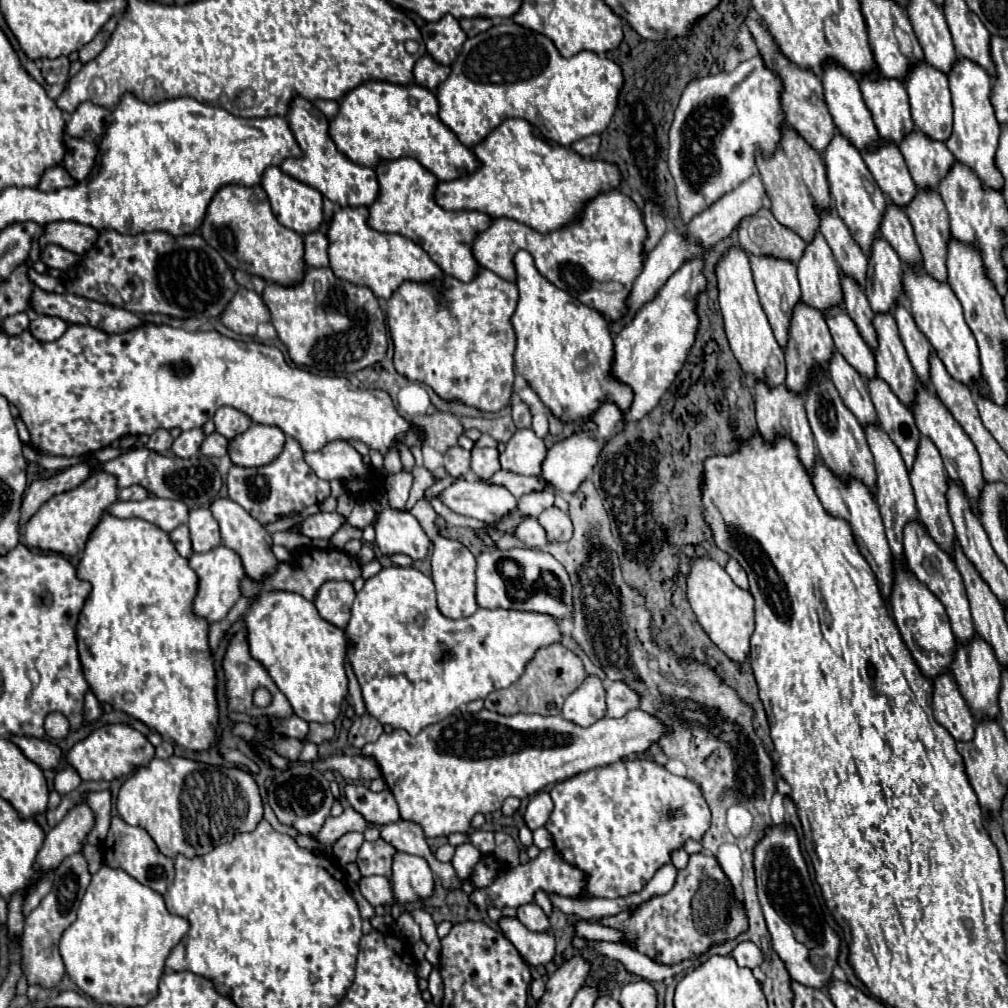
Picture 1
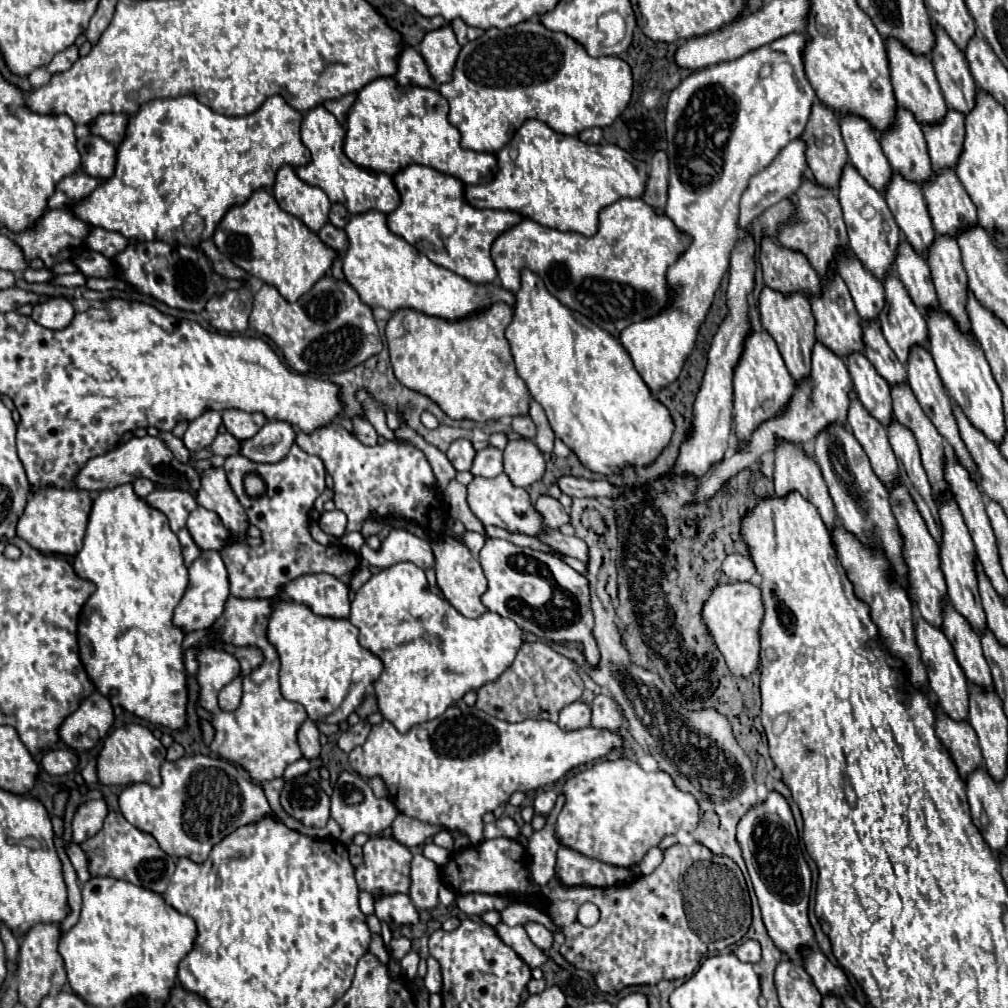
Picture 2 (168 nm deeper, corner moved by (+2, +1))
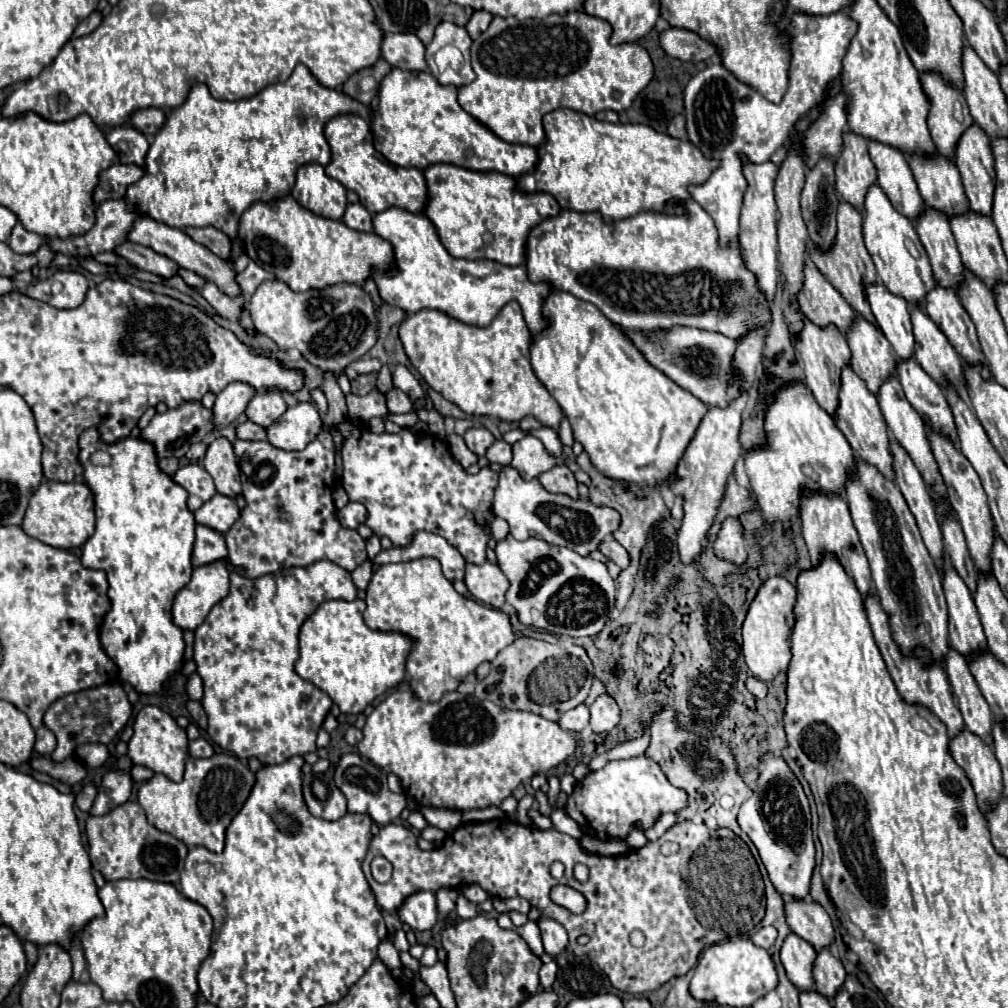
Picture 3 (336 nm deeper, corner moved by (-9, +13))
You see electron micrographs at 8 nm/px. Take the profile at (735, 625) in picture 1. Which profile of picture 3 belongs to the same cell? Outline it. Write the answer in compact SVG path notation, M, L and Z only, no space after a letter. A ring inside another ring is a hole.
M772 576L764 580L750 602L750 608L746 612L746 618L742 622L742 652L744 660L750 668L750 672L762 680L772 680L778 672L786 672L790 662L790 644L788 634L794 624L792 606L796 598L796 588L782 576Z

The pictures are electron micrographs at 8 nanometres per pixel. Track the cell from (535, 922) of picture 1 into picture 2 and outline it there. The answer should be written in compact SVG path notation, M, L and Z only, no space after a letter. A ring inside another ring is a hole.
M529 922L529 924L525 924L525 930L527 930L529 938L533 940L533 944L535 944L537 948L541 948L541 950L545 950L545 952L551 948L551 944L553 944L553 934L551 934L545 926L535 924L535 922Z

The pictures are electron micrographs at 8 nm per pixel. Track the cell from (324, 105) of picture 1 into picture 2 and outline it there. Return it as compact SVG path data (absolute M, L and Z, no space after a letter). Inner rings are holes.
M345 94L343 98L323 102L323 106L341 122L341 126L345 126L345 122L347 122L347 112L349 112L349 108L355 104L355 100L357 100L357 94Z

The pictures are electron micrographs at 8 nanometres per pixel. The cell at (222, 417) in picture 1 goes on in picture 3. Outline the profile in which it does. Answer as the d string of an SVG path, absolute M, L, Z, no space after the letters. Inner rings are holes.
M258 392L246 408L248 420L268 428L286 412L286 402L280 392Z

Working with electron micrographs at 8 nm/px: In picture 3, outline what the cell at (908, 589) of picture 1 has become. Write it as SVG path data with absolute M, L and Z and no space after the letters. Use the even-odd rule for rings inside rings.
M950 648L944 664L966 728L978 734L986 744L992 744L992 712L980 688L976 686L974 676L970 674L966 658L958 650Z

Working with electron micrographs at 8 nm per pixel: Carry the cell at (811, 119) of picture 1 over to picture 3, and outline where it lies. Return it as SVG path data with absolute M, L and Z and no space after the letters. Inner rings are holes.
M844 132L844 148L834 166L836 190L842 200L862 210L864 194L876 182L876 168L868 156L866 140L854 132Z

